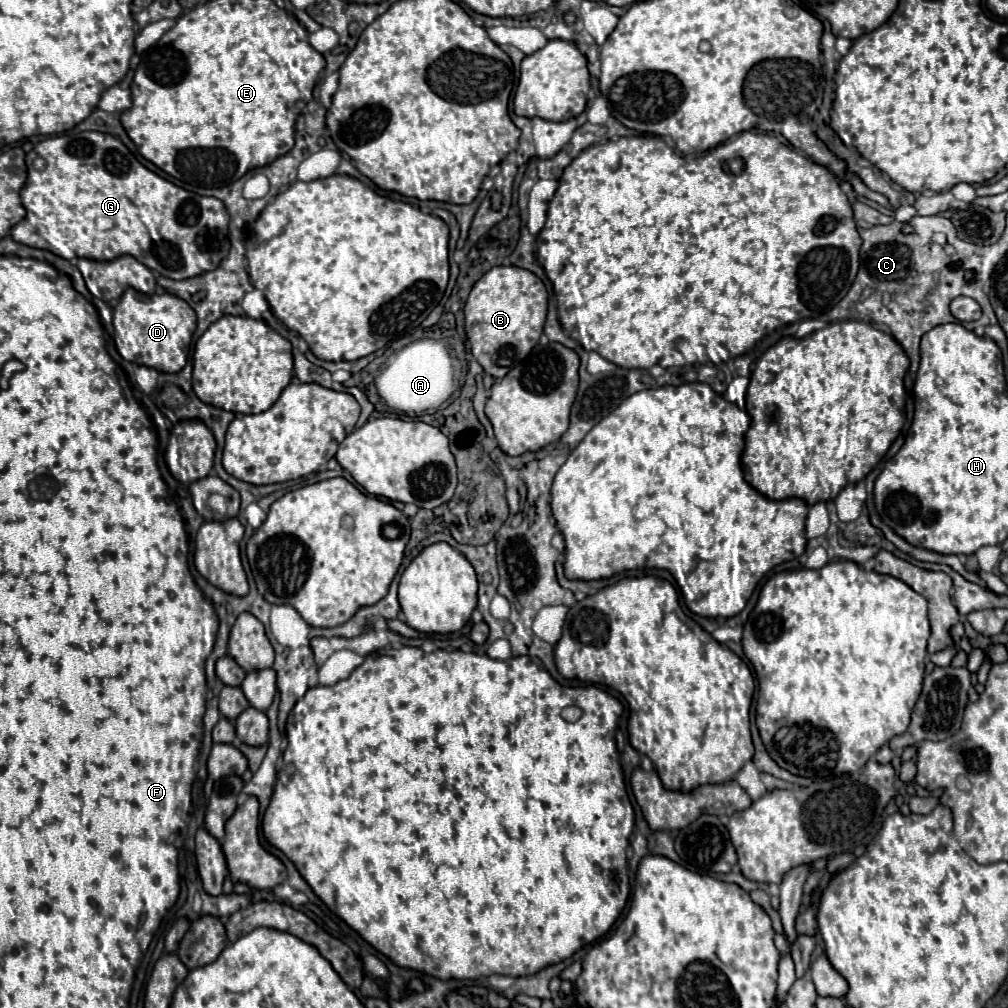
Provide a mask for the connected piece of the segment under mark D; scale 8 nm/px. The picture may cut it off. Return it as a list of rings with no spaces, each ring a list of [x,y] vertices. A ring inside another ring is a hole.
[[[128,288],[114,308],[114,328],[116,348],[124,360],[174,374],[186,366],[192,334],[196,330],[196,314],[186,302],[168,292],[146,296]]]

